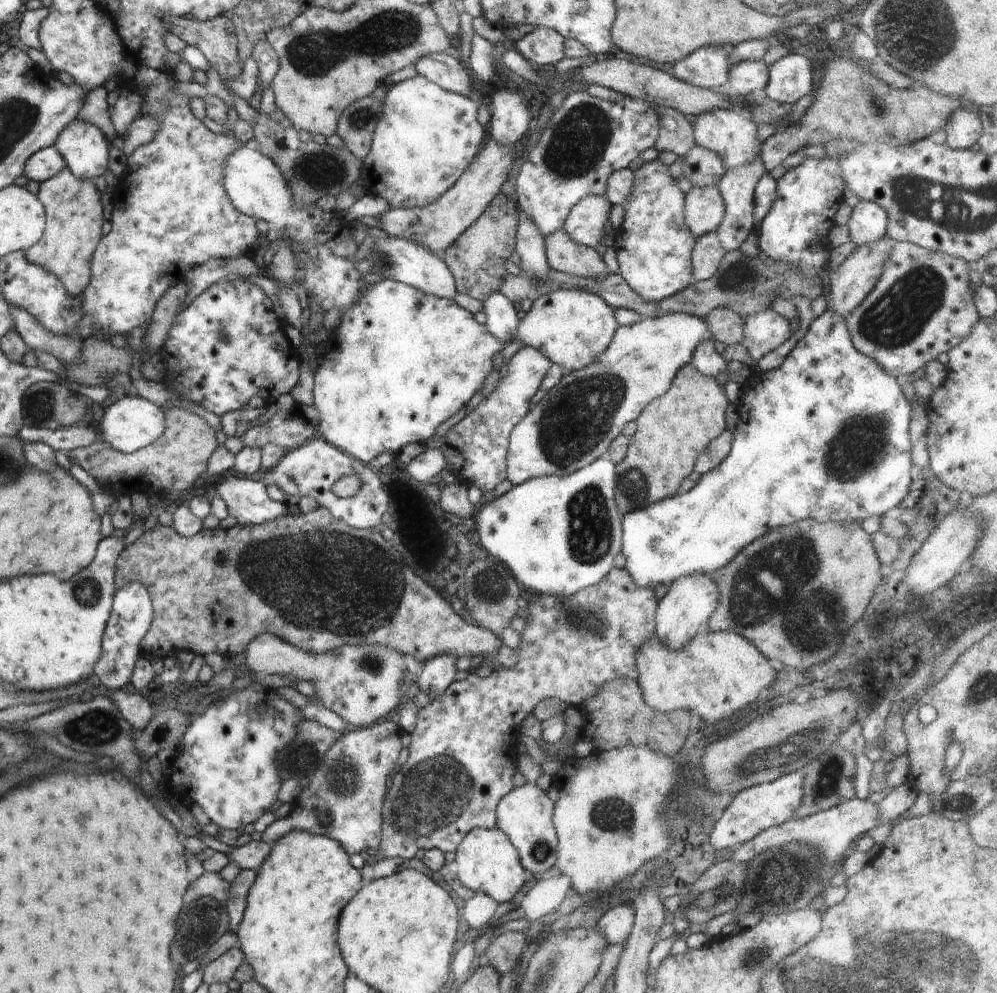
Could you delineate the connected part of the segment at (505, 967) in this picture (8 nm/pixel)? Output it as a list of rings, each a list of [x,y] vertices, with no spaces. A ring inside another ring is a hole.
[[[512,931],[498,937],[494,940],[488,950],[488,962],[492,965],[500,975],[508,974],[508,972],[516,971],[521,954],[526,949],[530,940],[522,931]]]

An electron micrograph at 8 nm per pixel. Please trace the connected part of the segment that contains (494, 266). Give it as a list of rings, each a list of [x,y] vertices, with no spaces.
[[[498,193],[487,209],[441,255],[455,278],[458,292],[484,302],[489,294],[498,292],[501,278],[508,274],[504,262],[515,251],[518,208],[516,202]]]

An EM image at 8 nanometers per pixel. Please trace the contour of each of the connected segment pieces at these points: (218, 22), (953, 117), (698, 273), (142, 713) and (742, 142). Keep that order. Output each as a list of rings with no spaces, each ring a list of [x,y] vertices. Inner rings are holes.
[[[164,15],[162,18],[164,28],[192,46],[196,46],[214,66],[222,79],[236,78],[243,69],[243,60],[238,56],[237,36],[233,22],[223,15],[207,20],[199,21],[194,18],[179,17],[176,15]]]
[[[963,103],[949,116],[944,128],[947,134],[946,144],[953,149],[970,149],[980,138],[981,120],[974,108]]]
[[[716,232],[706,233],[695,240],[691,263],[696,282],[710,278],[718,270],[725,252]]]
[[[118,689],[108,698],[115,704],[131,728],[136,730],[144,730],[153,716],[151,703],[139,693],[131,694]]]
[[[734,108],[714,109],[696,117],[693,124],[695,141],[698,146],[714,151],[723,160],[726,170],[742,166],[745,162],[752,160],[758,152],[760,146],[756,139],[757,126],[748,118]]]

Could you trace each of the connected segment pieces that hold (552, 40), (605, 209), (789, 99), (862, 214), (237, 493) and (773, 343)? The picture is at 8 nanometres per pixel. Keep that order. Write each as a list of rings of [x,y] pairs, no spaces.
[[[538,27],[517,41],[517,51],[538,69],[552,70],[565,57],[564,39],[554,29]]]
[[[605,195],[585,196],[572,207],[562,227],[574,242],[593,248],[604,238],[611,205]]]
[[[791,53],[769,67],[769,81],[765,86],[764,96],[778,101],[779,103],[793,104],[802,96],[812,93],[817,86],[817,81],[812,77],[811,62],[802,55]]]
[[[861,200],[847,223],[849,237],[858,247],[869,245],[886,236],[888,221],[886,211],[879,204]]]
[[[233,476],[222,480],[213,486],[216,494],[226,503],[229,515],[236,520],[238,526],[261,525],[270,522],[287,513],[287,504],[273,501],[267,493],[267,486],[259,480],[251,480],[249,477]]]
[[[770,307],[744,317],[744,322],[741,344],[748,350],[754,363],[793,335],[789,320]]]

